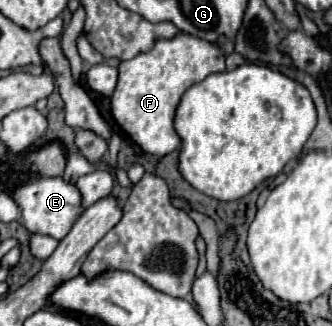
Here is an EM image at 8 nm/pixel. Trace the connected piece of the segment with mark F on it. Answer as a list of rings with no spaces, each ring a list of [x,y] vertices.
[[[178,32],[170,40],[158,38],[148,52],[142,52],[132,60],[120,62],[120,66],[118,66],[118,72],[120,72],[118,86],[116,86],[116,90],[112,94],[112,116],[118,122],[118,126],[144,152],[154,154],[154,156],[164,156],[164,154],[176,150],[178,144],[180,144],[180,138],[178,138],[178,134],[174,130],[174,114],[176,114],[176,106],[178,106],[182,94],[192,84],[202,82],[208,74],[222,72],[222,70],[224,70],[224,54],[222,54],[222,50],[218,46],[214,46],[214,44],[202,40],[202,38],[194,38],[190,34],[184,34],[184,32]]]

